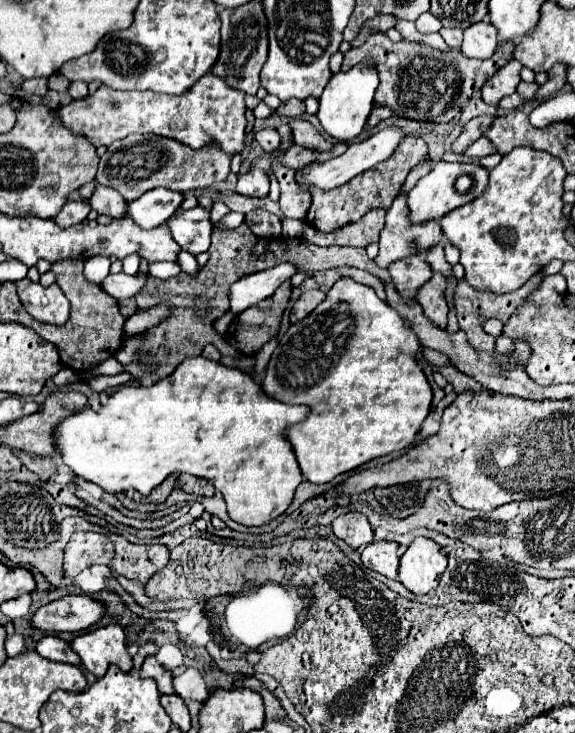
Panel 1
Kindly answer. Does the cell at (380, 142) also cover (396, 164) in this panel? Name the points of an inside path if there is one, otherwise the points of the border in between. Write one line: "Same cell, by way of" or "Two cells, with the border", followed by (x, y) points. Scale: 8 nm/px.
Two cells, with the border (367, 171), (367, 169), (377, 167), (378, 164), (389, 159), (393, 151), (398, 147), (398, 144), (400, 144), (401, 139), (404, 139), (404, 136)

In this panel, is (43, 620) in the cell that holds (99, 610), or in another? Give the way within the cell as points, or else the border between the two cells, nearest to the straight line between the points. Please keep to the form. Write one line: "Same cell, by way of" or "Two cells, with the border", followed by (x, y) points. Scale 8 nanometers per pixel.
Same cell, by way of (64, 623)

